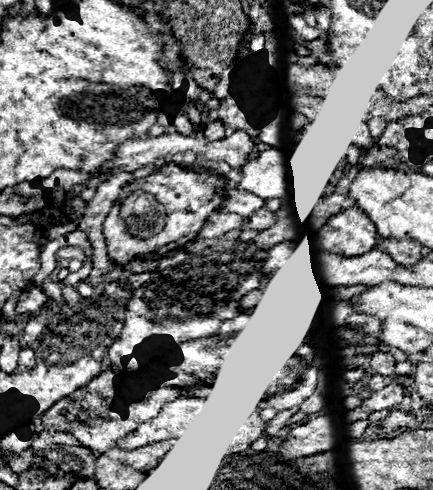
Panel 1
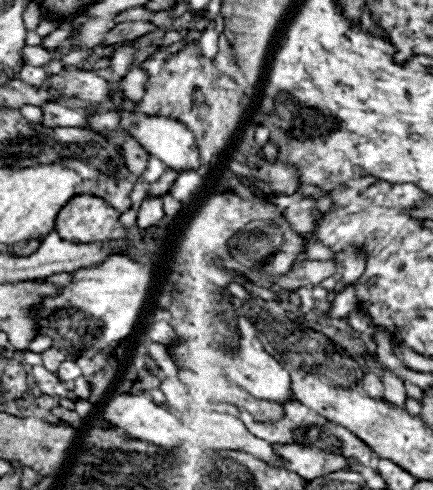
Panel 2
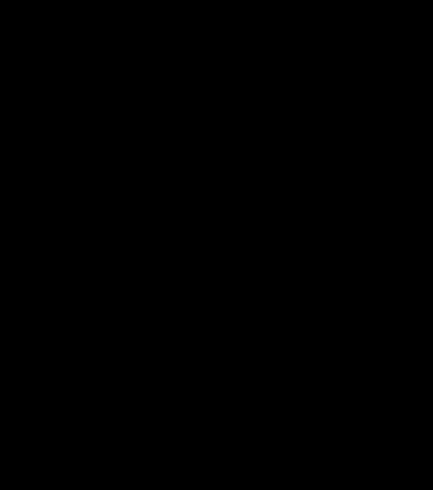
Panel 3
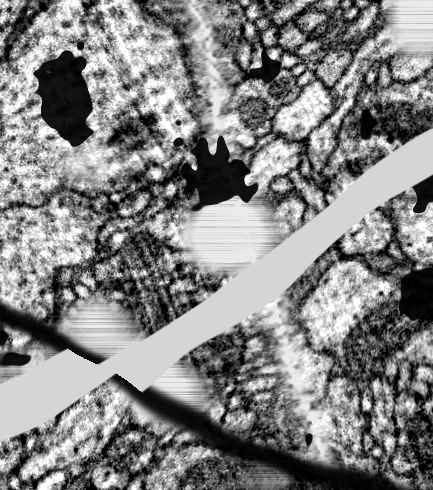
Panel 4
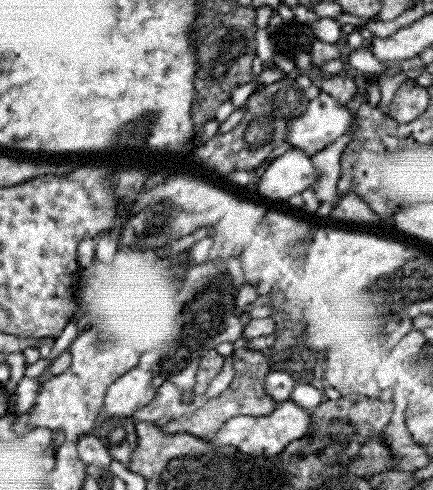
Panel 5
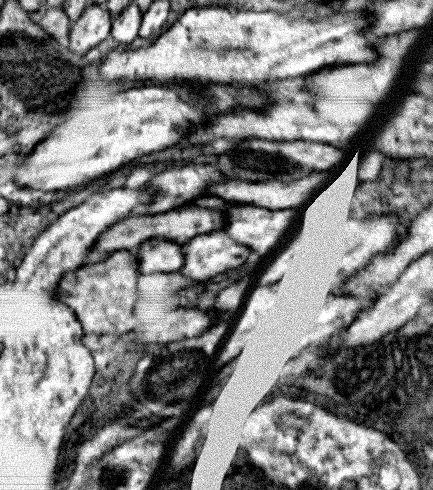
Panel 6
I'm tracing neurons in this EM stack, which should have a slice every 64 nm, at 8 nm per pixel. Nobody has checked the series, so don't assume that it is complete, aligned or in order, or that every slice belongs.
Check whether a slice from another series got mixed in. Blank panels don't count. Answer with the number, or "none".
6

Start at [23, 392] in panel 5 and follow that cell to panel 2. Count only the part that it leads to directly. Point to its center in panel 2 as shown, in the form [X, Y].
[394, 392]

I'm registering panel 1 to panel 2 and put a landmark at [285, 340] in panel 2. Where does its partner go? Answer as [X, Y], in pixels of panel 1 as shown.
[100, 317]

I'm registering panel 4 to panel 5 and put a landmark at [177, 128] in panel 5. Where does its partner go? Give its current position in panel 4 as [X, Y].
[186, 121]

